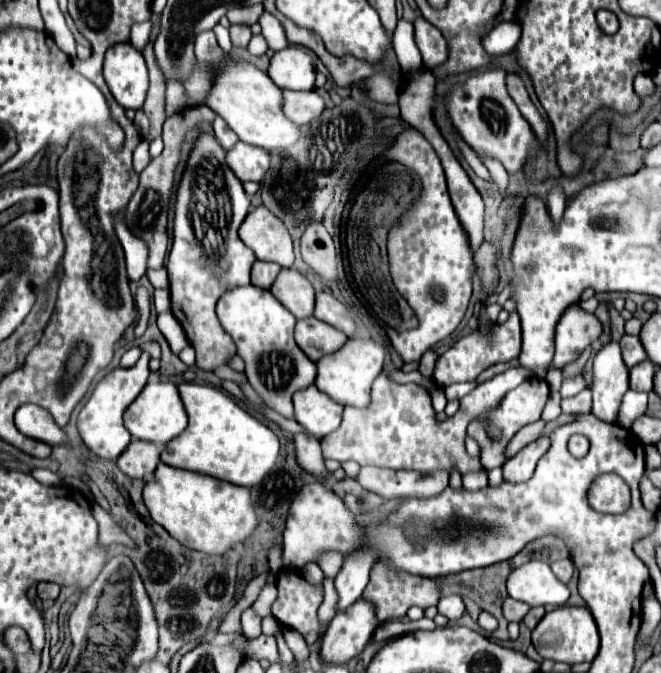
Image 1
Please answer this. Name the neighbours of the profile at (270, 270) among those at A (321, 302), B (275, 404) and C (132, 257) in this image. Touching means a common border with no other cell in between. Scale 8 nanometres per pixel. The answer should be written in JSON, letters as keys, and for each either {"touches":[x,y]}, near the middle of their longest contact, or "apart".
{"A":"apart","B":{"touches":[258,286]},"C":"apart"}

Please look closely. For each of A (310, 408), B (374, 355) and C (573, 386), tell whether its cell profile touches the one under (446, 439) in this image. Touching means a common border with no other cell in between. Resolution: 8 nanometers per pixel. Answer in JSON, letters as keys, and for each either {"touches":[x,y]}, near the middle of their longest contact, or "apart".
{"A":{"touches":[337,427]},"B":{"touches":[370,395]},"C":"apart"}

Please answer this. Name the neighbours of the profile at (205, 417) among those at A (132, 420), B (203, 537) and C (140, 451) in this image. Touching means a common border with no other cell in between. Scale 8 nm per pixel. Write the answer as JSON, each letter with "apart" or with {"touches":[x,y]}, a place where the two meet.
{"A":{"touches":[186,415]},"B":{"touches":[205,474]},"C":{"touches":[160,454]}}

